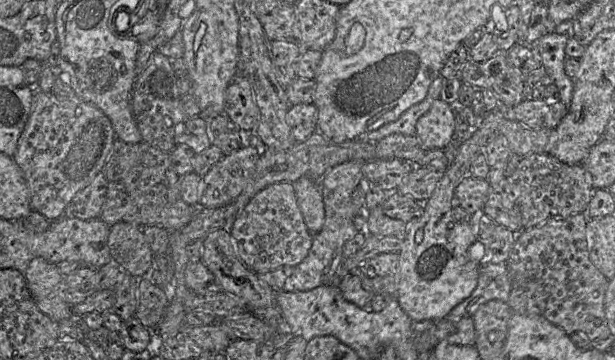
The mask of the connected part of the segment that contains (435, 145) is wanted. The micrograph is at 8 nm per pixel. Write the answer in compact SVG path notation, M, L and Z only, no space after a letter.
M440 98L416 123L416 134L428 149L449 149L455 139L455 111Z

